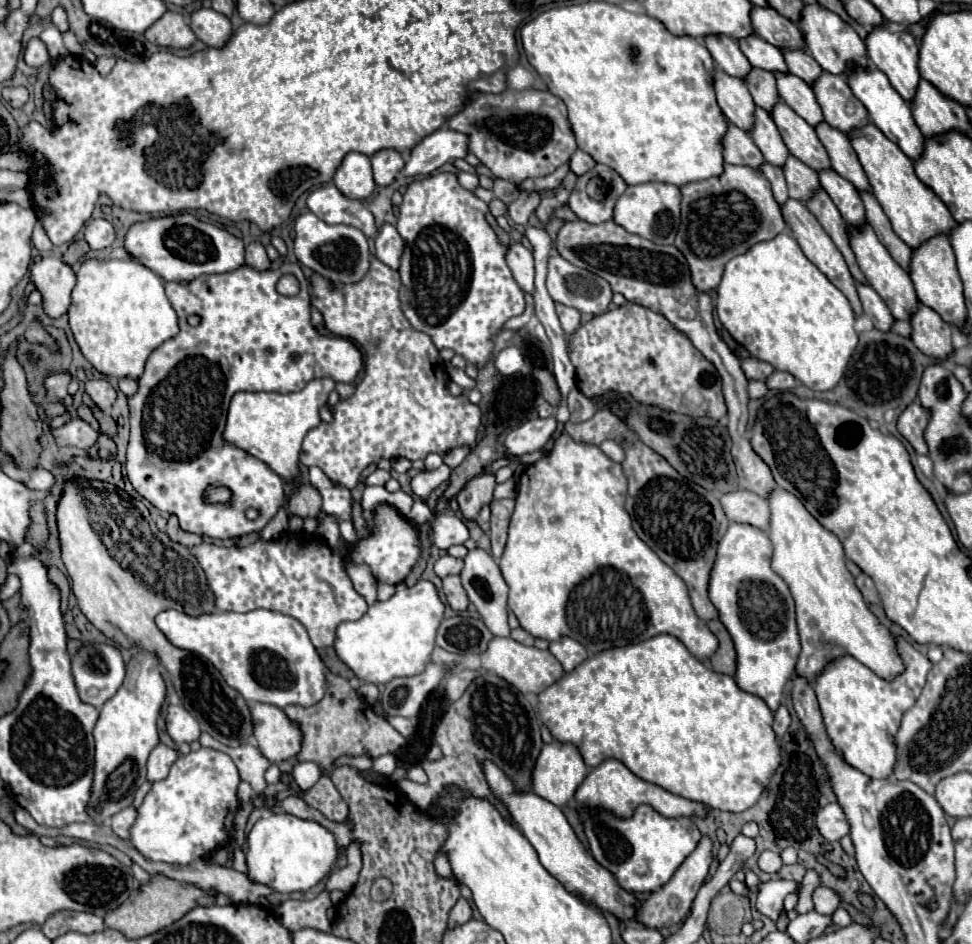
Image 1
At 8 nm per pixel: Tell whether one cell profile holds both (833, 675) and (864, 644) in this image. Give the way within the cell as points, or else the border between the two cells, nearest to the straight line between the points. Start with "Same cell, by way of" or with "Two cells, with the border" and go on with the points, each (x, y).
Two cells, with the border (813, 686), (817, 677), (825, 671), (827, 665), (846, 656), (854, 657), (859, 663), (869, 667), (873, 673), (876, 673), (881, 679), (885, 680)

